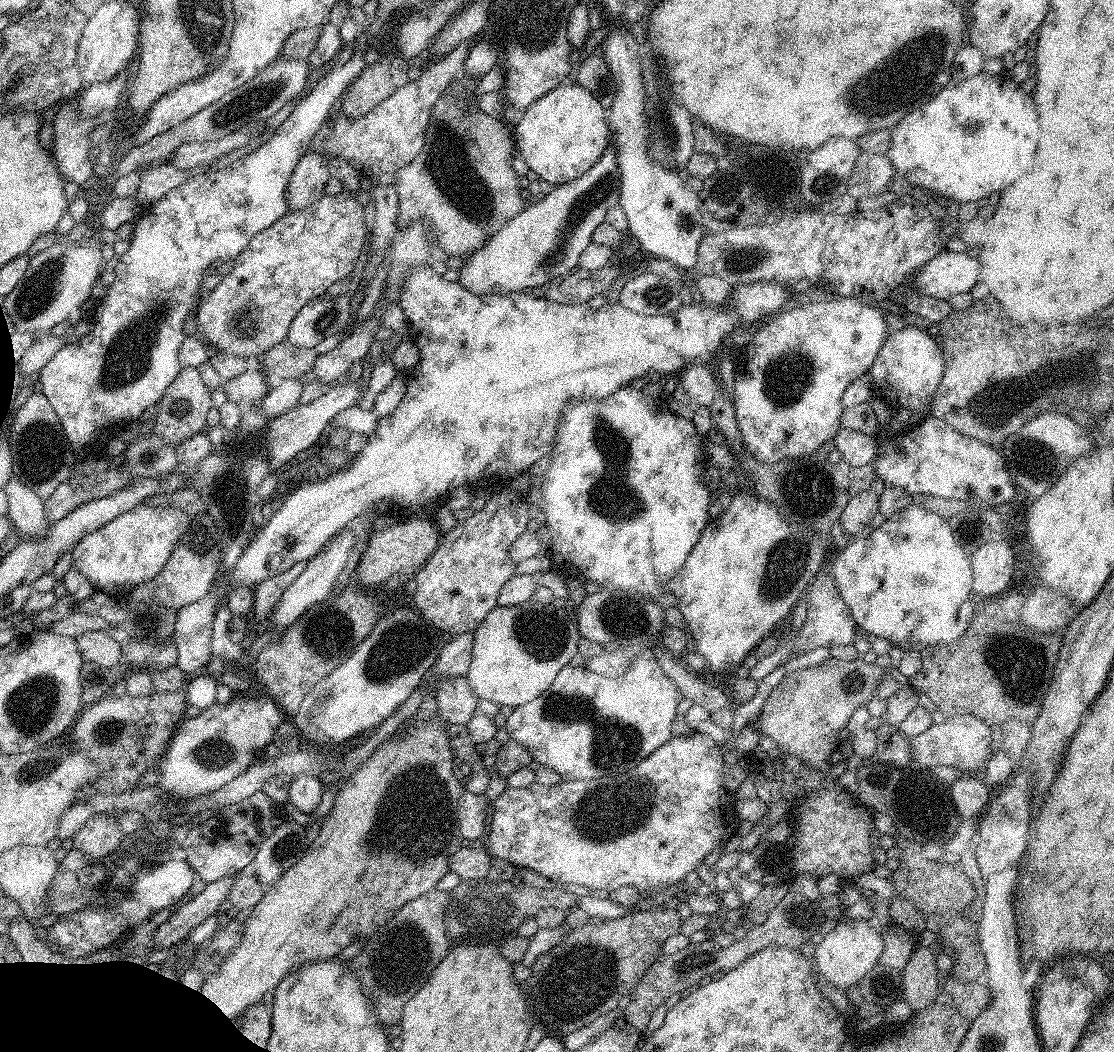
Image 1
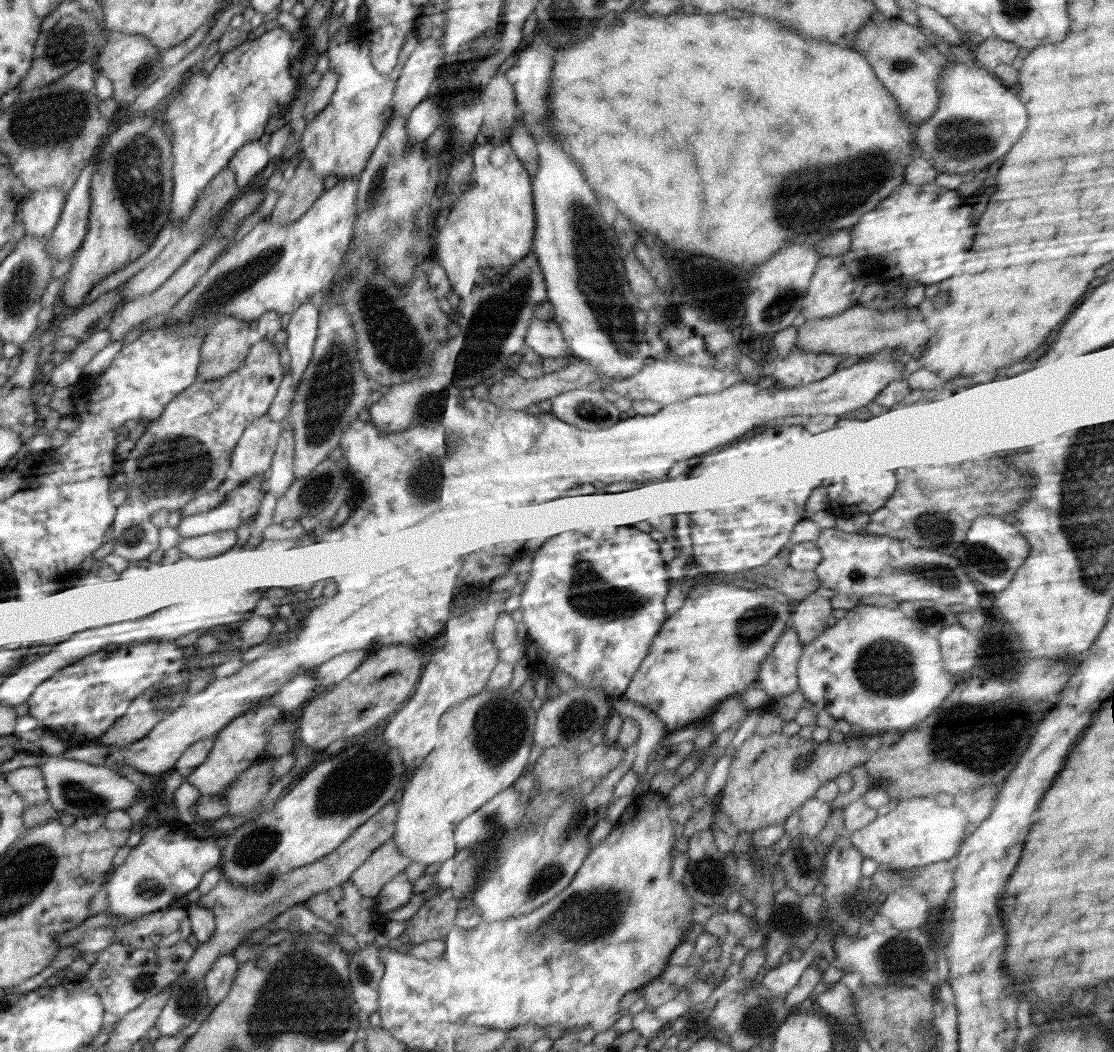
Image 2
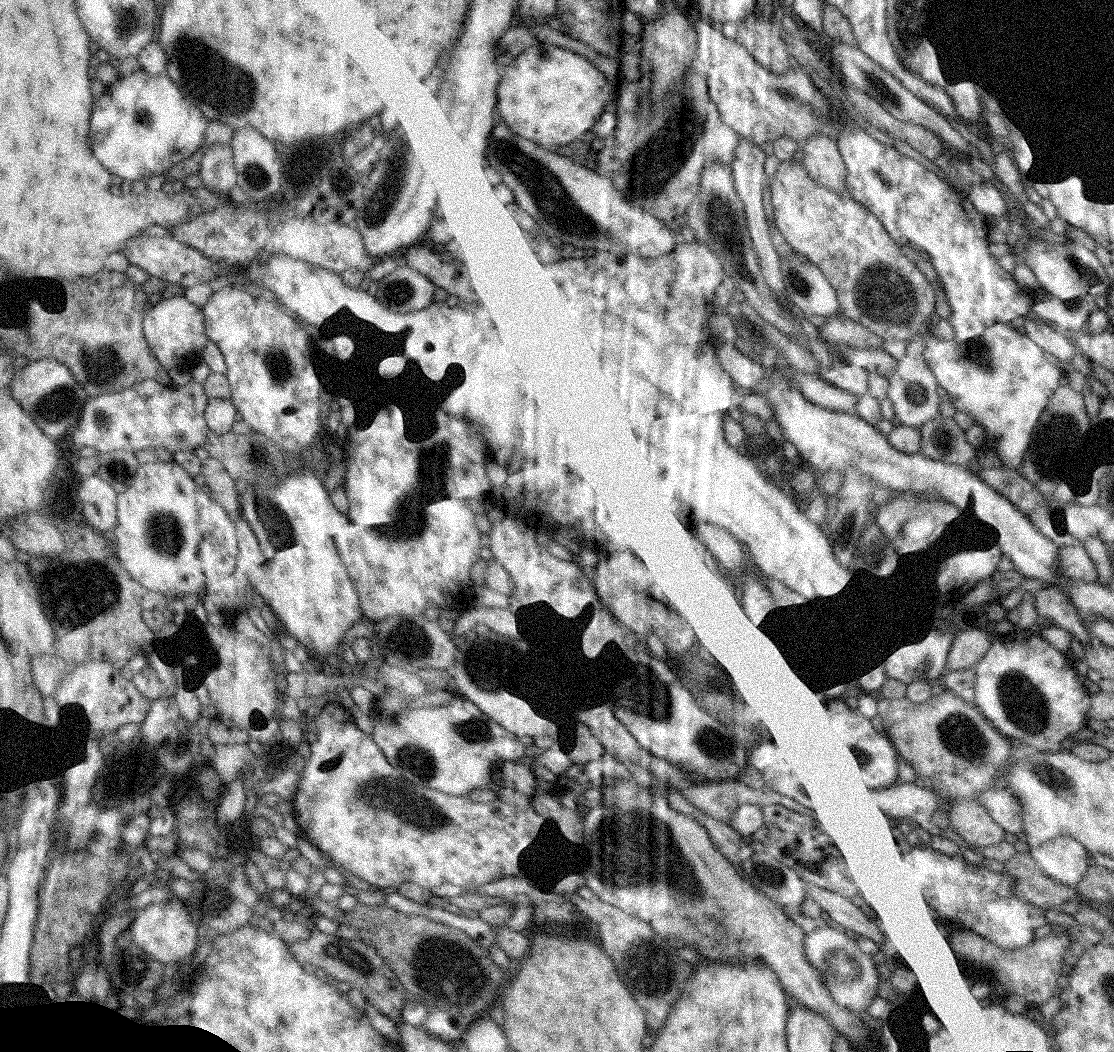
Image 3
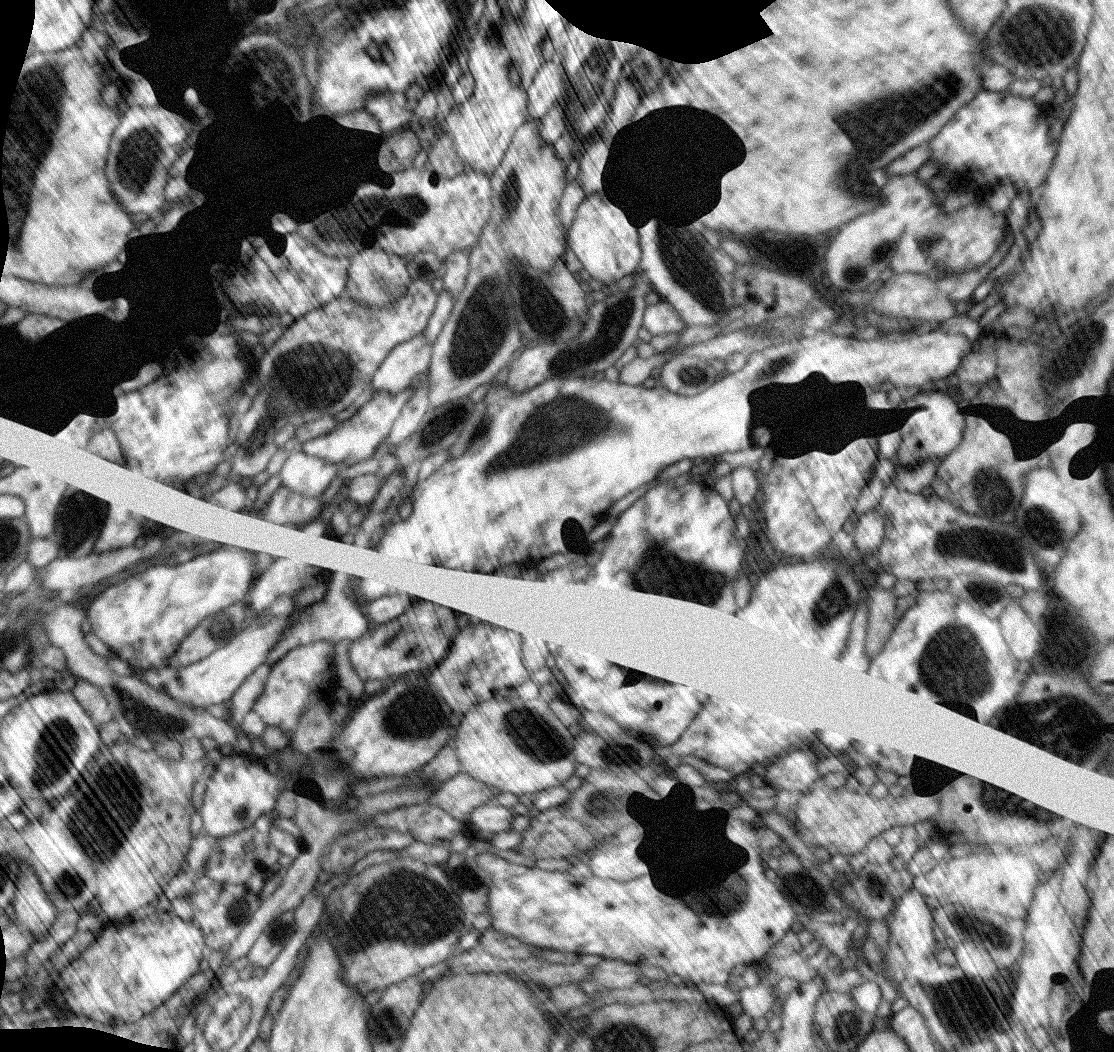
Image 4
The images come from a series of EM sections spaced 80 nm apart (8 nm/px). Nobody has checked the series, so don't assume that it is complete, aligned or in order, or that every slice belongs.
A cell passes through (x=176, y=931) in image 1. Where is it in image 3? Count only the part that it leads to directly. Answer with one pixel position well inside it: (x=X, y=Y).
(x=843, y=912)

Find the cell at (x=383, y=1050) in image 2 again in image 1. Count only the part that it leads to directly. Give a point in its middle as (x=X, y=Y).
(x=471, y=865)

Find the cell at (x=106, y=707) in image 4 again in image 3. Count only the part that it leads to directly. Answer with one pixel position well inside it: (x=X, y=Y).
(x=967, y=648)

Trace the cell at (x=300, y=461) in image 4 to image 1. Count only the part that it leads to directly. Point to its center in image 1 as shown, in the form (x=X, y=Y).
(x=286, y=396)

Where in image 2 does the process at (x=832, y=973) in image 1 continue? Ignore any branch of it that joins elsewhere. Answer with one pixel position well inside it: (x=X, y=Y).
(x=803, y=1039)

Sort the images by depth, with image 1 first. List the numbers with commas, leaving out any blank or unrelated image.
1, 3, 2, 4

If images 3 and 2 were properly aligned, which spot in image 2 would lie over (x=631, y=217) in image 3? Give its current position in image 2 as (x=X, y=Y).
(x=412, y=383)

